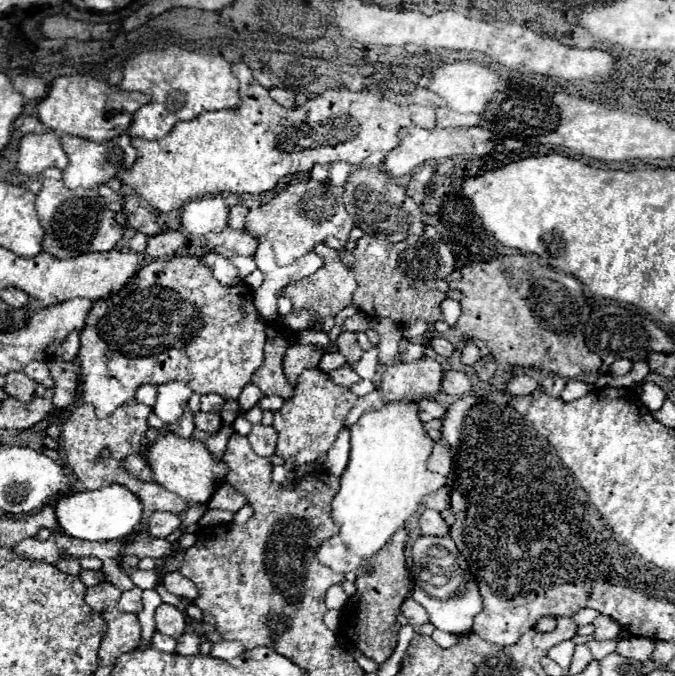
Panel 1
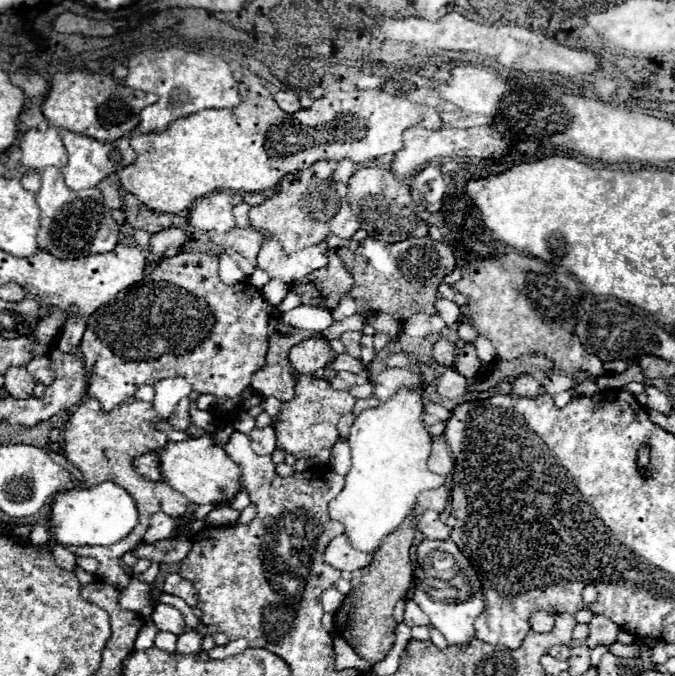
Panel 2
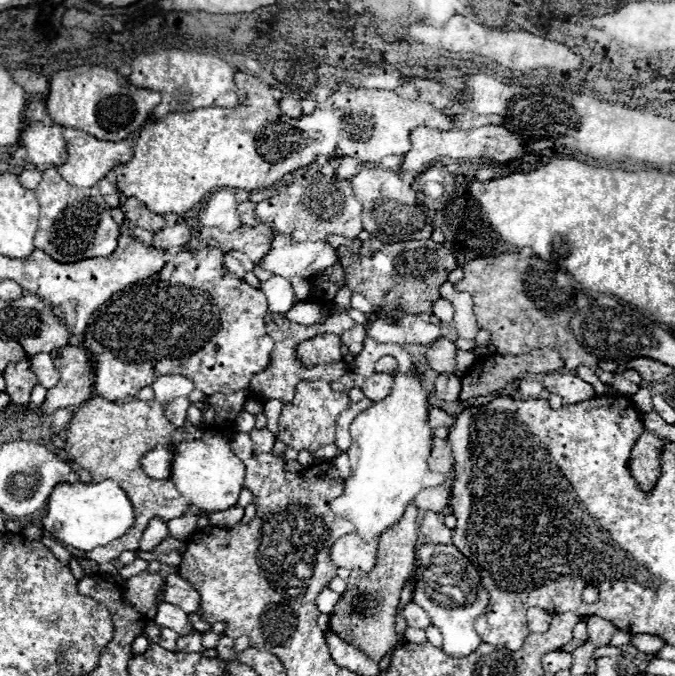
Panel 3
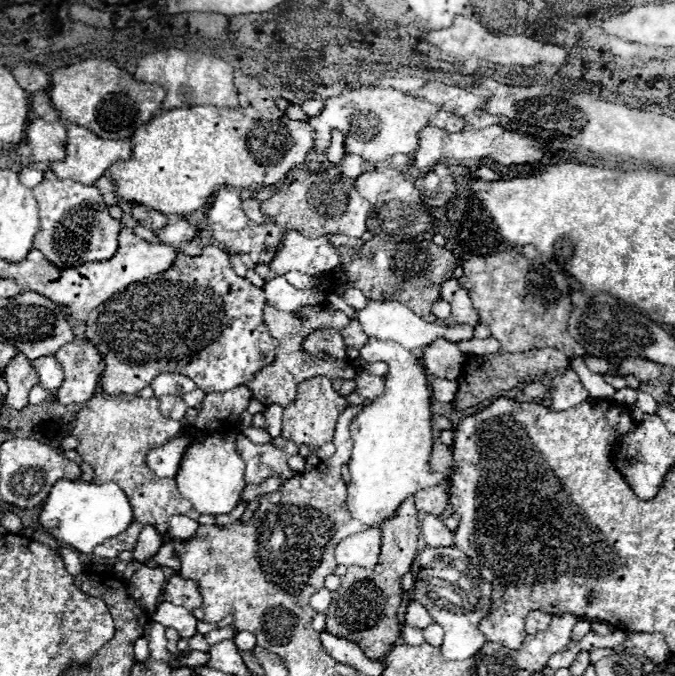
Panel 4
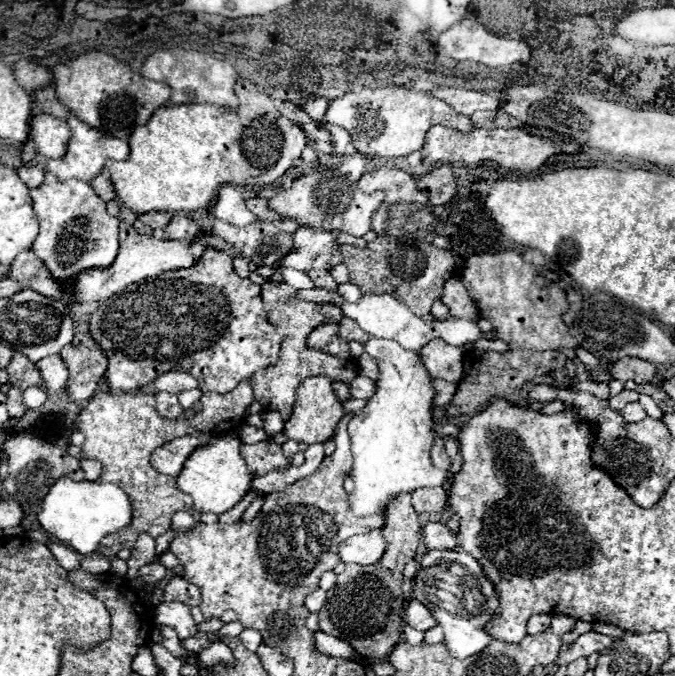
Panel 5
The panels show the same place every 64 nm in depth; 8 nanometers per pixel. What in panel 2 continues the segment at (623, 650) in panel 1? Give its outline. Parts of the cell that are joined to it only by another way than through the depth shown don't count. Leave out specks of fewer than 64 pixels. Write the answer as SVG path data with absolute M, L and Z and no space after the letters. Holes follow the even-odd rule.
M634 640L632 644L620 644L620 642L614 642L610 646L610 652L616 654L616 656L624 656L624 658L640 658L640 654L644 650L650 650L648 644L644 644L642 640Z

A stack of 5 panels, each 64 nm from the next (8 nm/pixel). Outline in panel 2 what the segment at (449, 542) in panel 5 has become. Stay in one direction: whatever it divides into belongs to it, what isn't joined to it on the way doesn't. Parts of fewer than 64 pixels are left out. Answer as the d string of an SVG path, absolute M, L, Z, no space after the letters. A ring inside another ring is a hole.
M424 510L420 522L418 522L418 530L432 540L448 540L450 538L450 528L440 520L438 512L434 510Z

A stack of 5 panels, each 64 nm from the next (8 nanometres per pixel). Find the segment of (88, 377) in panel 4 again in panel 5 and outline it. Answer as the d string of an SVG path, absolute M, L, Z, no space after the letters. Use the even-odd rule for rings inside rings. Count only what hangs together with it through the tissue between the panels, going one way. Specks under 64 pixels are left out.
M80 332L70 344L66 344L66 348L62 348L60 354L70 372L70 380L66 382L68 398L74 402L84 402L92 398L108 366L102 348L94 344L94 340L86 332Z

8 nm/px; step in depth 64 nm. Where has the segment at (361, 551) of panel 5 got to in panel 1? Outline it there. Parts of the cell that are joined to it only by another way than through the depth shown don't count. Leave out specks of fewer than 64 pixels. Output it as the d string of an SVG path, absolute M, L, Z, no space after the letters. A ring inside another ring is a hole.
M332 536L330 540L324 540L322 546L318 548L316 552L316 558L326 564L328 568L332 568L334 572L342 572L342 574L348 574L348 572L354 572L362 558L352 554L340 540L340 536Z

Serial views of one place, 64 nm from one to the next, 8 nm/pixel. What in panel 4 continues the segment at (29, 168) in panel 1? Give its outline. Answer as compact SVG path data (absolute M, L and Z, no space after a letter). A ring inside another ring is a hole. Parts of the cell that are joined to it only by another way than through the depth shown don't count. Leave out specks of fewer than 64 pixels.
M38 118L28 124L26 144L32 148L34 162L62 162L66 158L66 126Z

